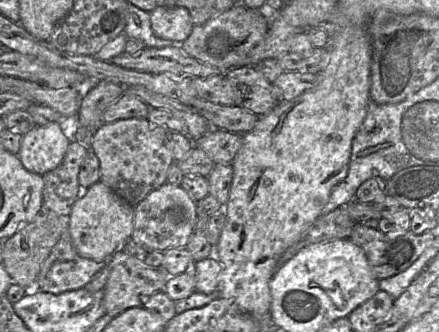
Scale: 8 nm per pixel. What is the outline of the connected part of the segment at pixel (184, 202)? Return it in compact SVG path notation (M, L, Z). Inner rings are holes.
M166 182L150 192L135 206L133 231L130 240L159 251L186 247L195 231L196 204L197 202L181 186Z

